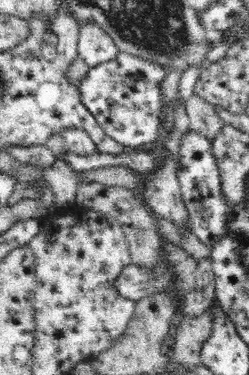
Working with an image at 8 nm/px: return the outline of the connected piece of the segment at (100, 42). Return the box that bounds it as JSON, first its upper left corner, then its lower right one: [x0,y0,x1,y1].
[77,22,119,67]

